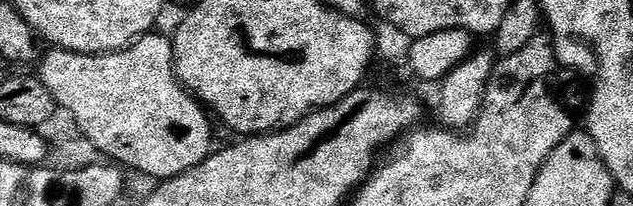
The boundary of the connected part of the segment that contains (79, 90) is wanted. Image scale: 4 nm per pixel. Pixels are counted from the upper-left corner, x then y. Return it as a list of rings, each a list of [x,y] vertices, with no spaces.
[[[152,31],[117,53],[70,53],[58,47],[47,52],[38,62],[39,80],[45,83],[49,95],[53,95],[56,106],[71,116],[68,118],[89,139],[89,143],[93,143],[93,147],[103,152],[104,158],[161,182],[197,167],[197,163],[204,161],[213,151],[212,118],[208,110],[180,85],[175,74],[175,46],[170,36]]]

